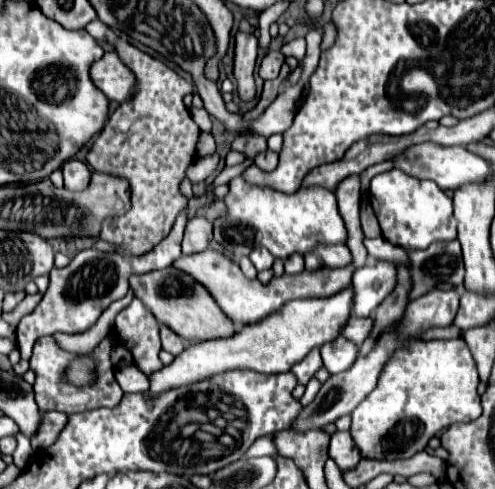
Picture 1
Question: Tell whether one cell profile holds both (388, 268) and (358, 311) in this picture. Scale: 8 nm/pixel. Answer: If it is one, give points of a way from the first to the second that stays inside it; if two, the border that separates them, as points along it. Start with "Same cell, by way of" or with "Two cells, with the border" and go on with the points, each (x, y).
Same cell, by way of (380, 297)

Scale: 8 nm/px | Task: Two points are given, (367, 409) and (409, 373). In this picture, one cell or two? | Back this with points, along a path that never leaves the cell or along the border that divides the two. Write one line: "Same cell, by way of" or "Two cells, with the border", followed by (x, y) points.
Same cell, by way of (398, 396), (395, 384)

